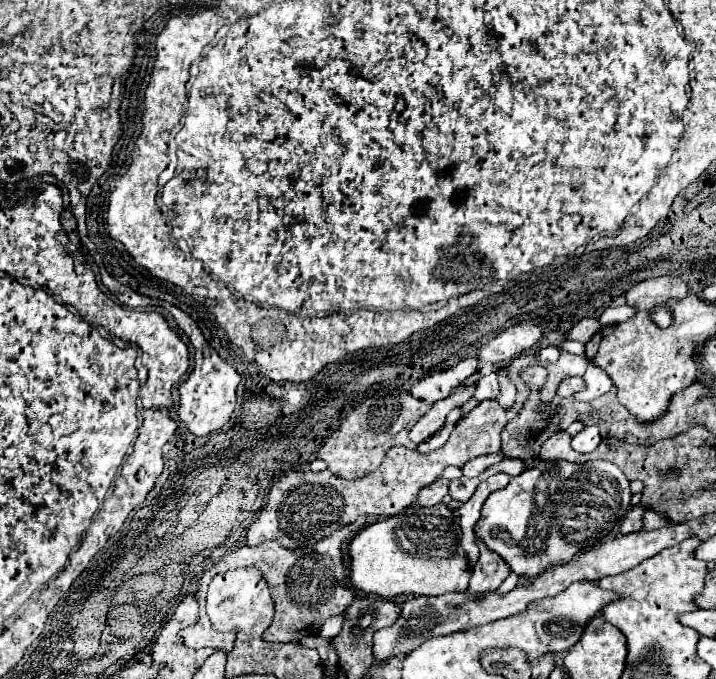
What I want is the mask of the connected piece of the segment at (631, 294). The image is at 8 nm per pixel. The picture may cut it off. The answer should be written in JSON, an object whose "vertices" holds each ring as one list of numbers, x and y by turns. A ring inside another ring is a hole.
{"vertices":[[662,275,640,281,626,291,626,303,636,309,650,309,664,299,678,299,686,295,686,283,676,275]]}

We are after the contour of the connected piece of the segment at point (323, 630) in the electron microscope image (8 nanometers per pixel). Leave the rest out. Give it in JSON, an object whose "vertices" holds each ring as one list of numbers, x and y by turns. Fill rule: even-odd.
{"vertices":[[334,615,334,617,330,617,330,619,320,627,318,633,320,633,322,637,330,637,330,639,332,639,332,637,342,629,342,621,344,621,342,615]]}

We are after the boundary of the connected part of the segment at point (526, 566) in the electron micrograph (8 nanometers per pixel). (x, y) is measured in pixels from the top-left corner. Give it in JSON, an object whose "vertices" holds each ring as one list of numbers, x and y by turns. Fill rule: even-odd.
{"vertices":[[538,461,534,467,514,477,508,487,494,491,486,499,474,531,508,563,514,573,536,577,548,567,558,565,560,561,568,563,574,555,602,543,606,535,618,529,624,515,630,511,630,497,628,479,610,461,588,461,582,465,570,461]]}

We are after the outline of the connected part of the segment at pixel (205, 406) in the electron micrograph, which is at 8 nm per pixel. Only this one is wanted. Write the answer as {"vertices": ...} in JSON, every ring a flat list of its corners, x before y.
{"vertices":[[168,303,168,311,172,313,174,321,178,323,178,327,183,331,184,335,190,339,190,343,194,345,196,349,196,355,194,355,194,361,196,361,196,371,192,371,192,375,188,377,188,381,184,381,180,385,180,407,178,407,178,419,184,421,188,425,188,429,194,433,194,435,208,435,212,431,218,431,222,429,232,411,234,411,234,405,236,405,236,387,240,383,240,375,238,371,228,365,214,349,204,349,204,335,202,331,198,329,196,321,184,313,182,309,178,309,176,305]]}

